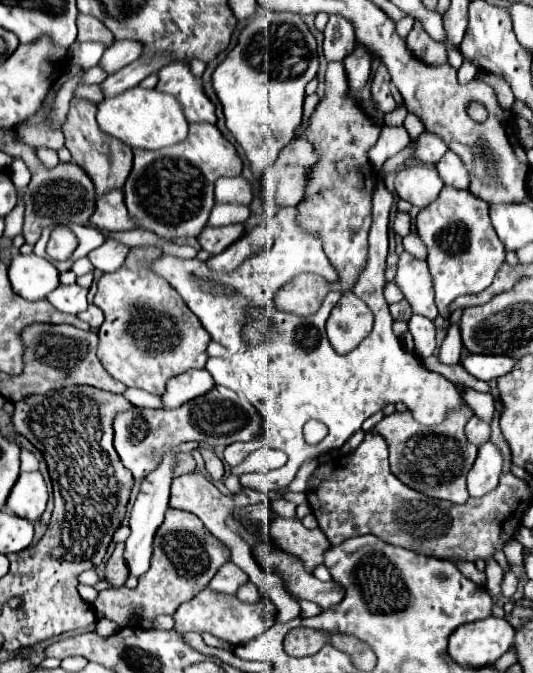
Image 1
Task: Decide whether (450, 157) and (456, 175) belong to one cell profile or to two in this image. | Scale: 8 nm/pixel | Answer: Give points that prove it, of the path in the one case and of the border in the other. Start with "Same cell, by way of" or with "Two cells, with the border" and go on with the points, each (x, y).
Same cell, by way of (454, 166)

